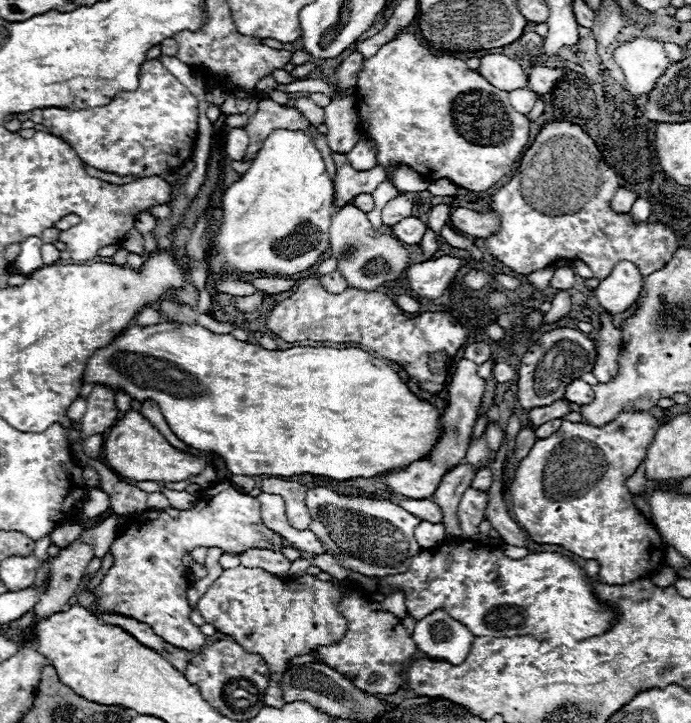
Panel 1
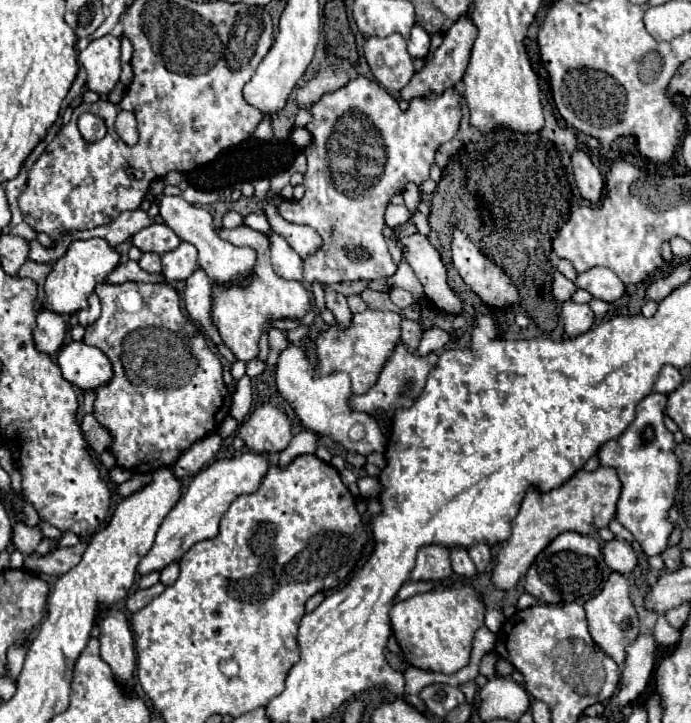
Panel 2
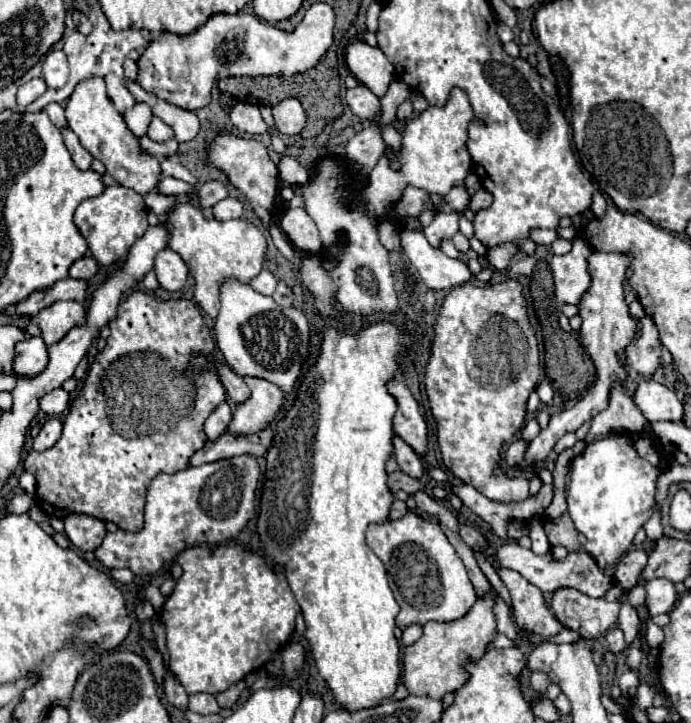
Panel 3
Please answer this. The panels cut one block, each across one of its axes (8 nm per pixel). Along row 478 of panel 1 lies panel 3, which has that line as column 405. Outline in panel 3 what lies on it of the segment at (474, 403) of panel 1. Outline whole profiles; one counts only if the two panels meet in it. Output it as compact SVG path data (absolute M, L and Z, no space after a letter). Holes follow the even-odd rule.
M398 378L390 380L390 384L386 384L386 388L398 402L398 410L392 420L394 432L404 442L408 442L416 454L424 456L424 452L426 452L426 422L418 410L416 398L408 390L408 386Z

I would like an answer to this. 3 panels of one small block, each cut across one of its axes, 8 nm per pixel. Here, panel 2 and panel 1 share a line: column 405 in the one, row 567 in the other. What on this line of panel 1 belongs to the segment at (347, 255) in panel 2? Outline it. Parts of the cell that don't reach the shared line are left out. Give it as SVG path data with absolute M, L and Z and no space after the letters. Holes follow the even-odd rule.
M216 482L202 490L194 508L180 510L178 518L170 518L166 510L146 510L132 518L124 532L110 544L114 562L94 592L98 596L96 608L148 624L172 646L200 650L208 636L190 620L192 606L186 592L192 580L184 566L184 556L198 546L218 546L224 554L244 554L250 548L280 552L286 542L262 522L258 498L236 490L230 482Z

